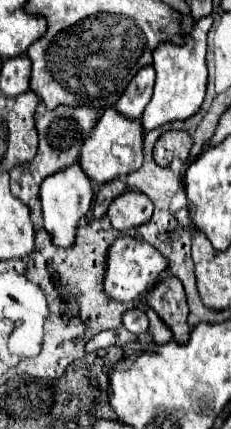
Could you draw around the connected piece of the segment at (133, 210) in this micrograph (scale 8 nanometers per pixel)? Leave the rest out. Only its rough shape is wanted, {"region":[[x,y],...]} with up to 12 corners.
{"region":[[137,190],[111,202],[107,218],[115,230],[145,224],[153,202]]}

